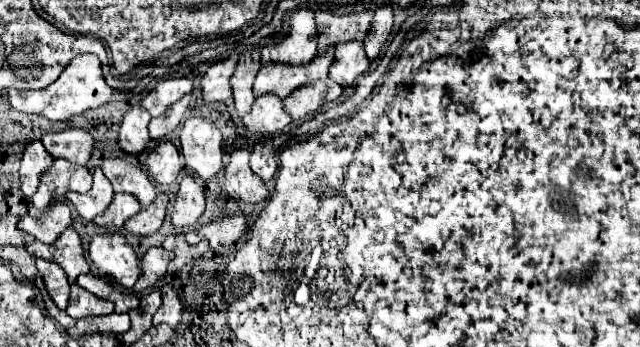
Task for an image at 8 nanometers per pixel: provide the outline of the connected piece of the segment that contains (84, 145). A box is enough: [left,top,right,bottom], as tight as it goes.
[41,129,93,165]

